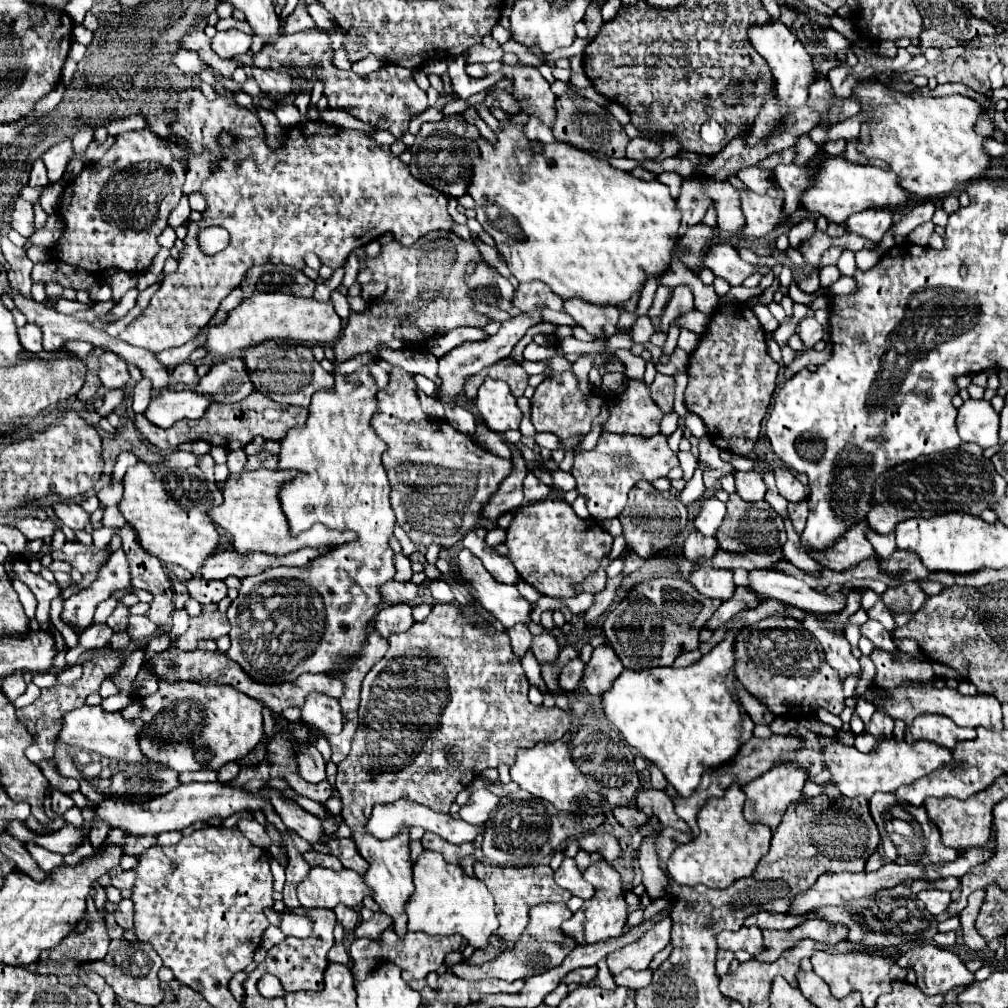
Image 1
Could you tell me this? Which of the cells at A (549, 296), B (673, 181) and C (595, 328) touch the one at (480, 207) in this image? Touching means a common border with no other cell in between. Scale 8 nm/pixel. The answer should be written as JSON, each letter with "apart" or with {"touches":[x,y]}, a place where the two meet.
{"A":{"touches":[546,285]},"B":{"touches":[668,188]},"C":{"touches":[593,303]}}

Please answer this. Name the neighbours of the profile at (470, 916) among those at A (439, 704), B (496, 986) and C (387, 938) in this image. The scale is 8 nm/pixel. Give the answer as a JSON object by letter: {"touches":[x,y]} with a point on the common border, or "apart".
{"A":{"touches":[410,896]},"B":"apart","C":{"touches":[437,935]}}

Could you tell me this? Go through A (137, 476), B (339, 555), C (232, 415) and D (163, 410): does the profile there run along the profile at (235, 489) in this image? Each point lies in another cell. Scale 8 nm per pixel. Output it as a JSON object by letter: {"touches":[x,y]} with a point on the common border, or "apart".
{"A":{"touches":[213,507]},"B":{"touches":[315,522]},"C":"apart","D":"apart"}

